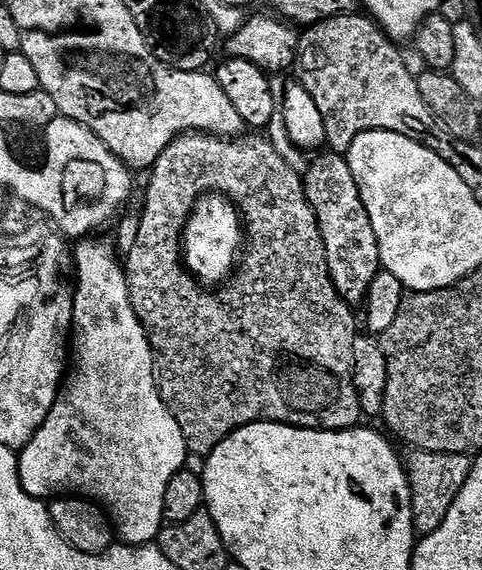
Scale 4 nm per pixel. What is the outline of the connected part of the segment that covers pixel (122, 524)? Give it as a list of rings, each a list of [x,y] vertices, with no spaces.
[[[82,241],[77,244],[78,247],[73,248],[72,251],[72,263],[78,266],[78,287],[73,288],[74,292],[74,325],[72,328],[72,366],[69,368],[68,374],[65,376],[64,382],[58,392],[58,400],[52,405],[52,409],[48,413],[48,417],[44,421],[44,425],[40,425],[40,429],[36,433],[36,437],[32,437],[32,441],[28,441],[28,445],[22,448],[18,455],[18,476],[20,481],[24,485],[24,489],[32,497],[41,499],[43,501],[53,501],[59,497],[81,497],[91,503],[97,503],[99,507],[103,508],[106,512],[106,518],[110,520],[110,525],[114,529],[114,534],[123,544],[132,547],[145,547],[153,544],[157,540],[158,535],[162,532],[164,526],[164,492],[168,490],[168,481],[172,481],[172,477],[176,477],[176,473],[183,470],[186,466],[186,442],[184,441],[184,433],[180,433],[180,425],[176,421],[176,417],[172,417],[169,407],[166,406],[166,402],[162,400],[162,394],[158,392],[158,380],[154,377],[154,350],[148,345],[148,337],[144,333],[144,329],[140,325],[140,321],[136,317],[136,313],[132,309],[132,301],[130,300],[130,294],[128,293],[128,281],[126,280],[126,273],[123,264],[114,256],[114,251],[106,243],[90,243],[94,241]]]

